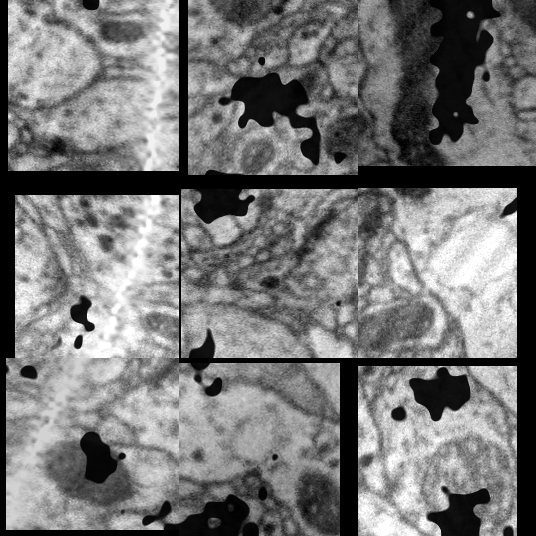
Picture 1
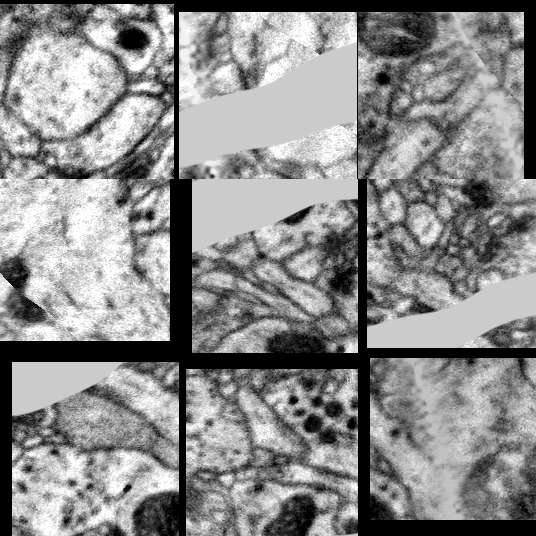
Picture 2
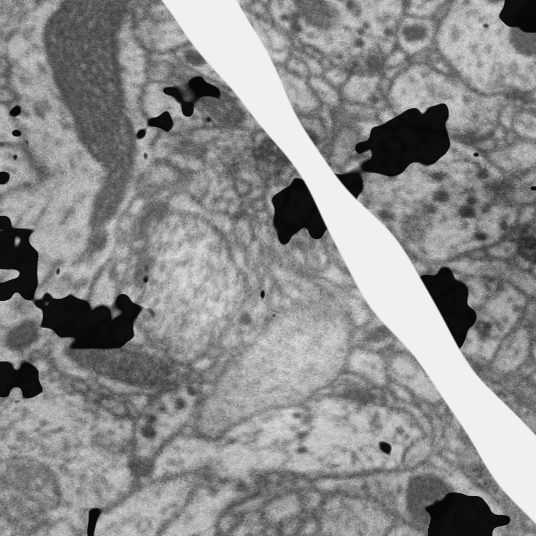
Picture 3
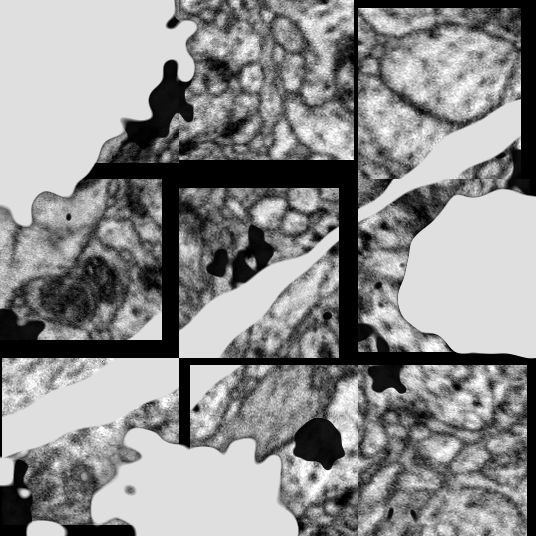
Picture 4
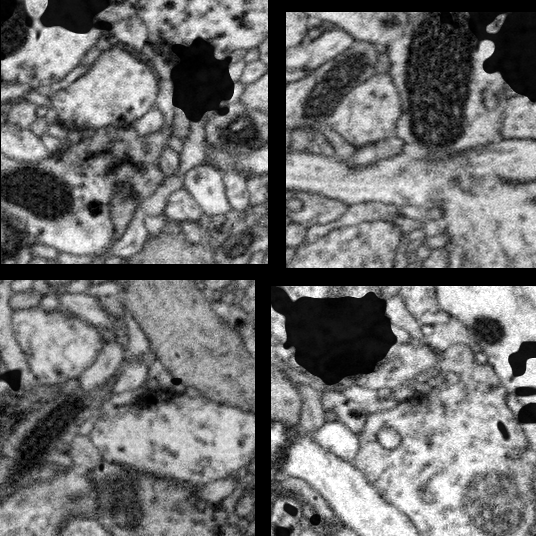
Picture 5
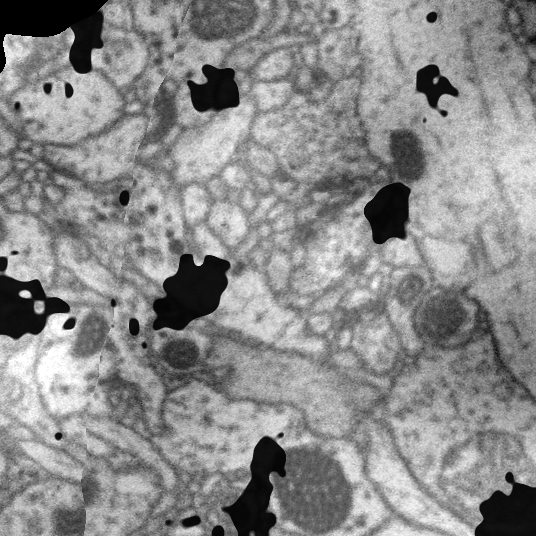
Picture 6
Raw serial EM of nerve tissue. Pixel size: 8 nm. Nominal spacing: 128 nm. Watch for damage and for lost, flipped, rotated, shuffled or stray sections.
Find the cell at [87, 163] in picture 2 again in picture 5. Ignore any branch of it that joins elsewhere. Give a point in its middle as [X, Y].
[120, 89]

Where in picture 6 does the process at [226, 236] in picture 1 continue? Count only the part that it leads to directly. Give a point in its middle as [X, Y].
[231, 223]

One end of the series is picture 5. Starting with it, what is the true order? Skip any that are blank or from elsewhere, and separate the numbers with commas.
5, 3, 1, 2, 6, 4

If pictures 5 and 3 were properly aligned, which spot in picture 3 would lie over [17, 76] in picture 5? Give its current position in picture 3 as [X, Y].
[521, 76]

